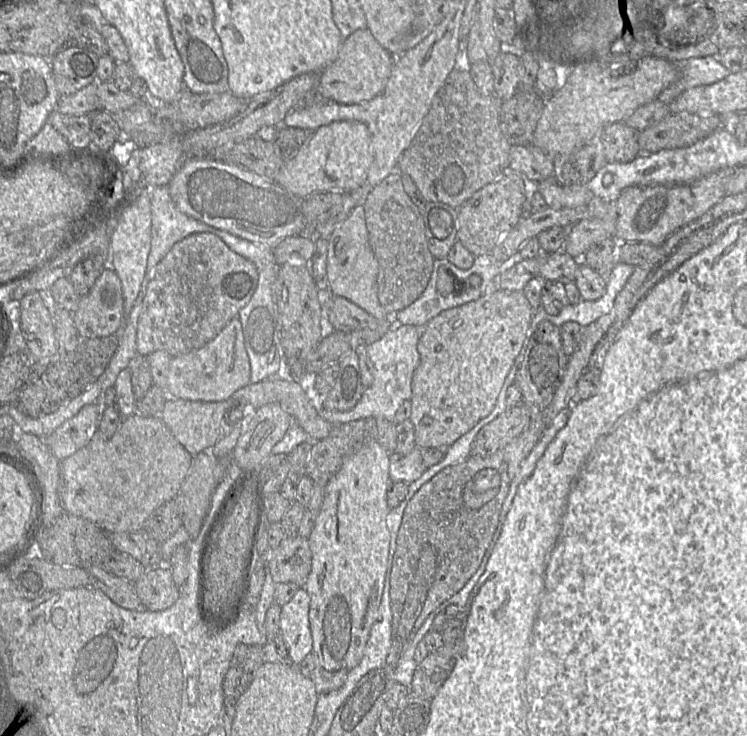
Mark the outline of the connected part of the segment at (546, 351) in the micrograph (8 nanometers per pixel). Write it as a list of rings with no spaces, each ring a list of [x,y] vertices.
[[[549,320],[541,321],[528,344],[526,355],[514,380],[514,383],[520,386],[526,404],[542,408],[550,403],[563,379],[569,357],[563,348],[561,327]]]

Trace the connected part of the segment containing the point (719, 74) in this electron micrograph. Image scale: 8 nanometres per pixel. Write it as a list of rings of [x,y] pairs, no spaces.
[[[717,55],[690,57],[682,62],[673,63],[678,65],[680,75],[656,98],[668,104],[686,89],[718,82],[730,74]]]

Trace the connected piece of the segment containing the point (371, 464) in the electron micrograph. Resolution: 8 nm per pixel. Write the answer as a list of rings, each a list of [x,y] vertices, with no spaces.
[[[376,441],[367,442],[355,453],[348,456],[340,469],[329,479],[329,481],[324,486],[324,497],[321,509],[316,518],[314,527],[307,538],[312,554],[312,559],[311,570],[303,588],[310,596],[309,623],[313,638],[312,651],[316,654],[316,666],[310,674],[309,679],[313,681],[318,696],[320,694],[336,690],[344,684],[348,673],[361,661],[370,636],[371,628],[378,617],[378,610],[384,591],[390,549],[390,532],[386,523],[386,518],[390,510],[386,499],[387,487],[390,482],[389,465],[390,452],[383,448]]]

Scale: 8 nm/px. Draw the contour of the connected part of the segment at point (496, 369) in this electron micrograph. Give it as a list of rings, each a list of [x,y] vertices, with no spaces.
[[[495,288],[476,300],[442,311],[421,330],[419,362],[412,376],[412,410],[416,447],[451,446],[494,409],[505,379],[524,345],[534,311],[523,291]]]

